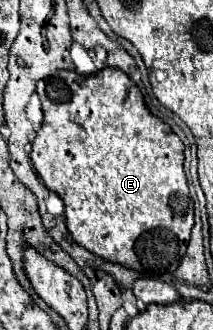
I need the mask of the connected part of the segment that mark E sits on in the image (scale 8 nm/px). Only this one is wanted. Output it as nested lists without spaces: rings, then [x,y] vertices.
[[[102,68],[92,76],[80,76],[80,74],[72,72],[72,70],[60,70],[56,74],[40,80],[38,86],[36,86],[36,92],[38,92],[40,102],[42,102],[44,122],[42,122],[42,128],[38,130],[38,134],[36,134],[34,142],[32,142],[30,156],[32,156],[36,172],[42,176],[46,186],[64,200],[66,226],[68,226],[68,232],[72,234],[72,238],[80,246],[84,246],[86,250],[94,252],[96,256],[100,256],[100,258],[104,258],[108,262],[116,262],[116,264],[122,264],[126,268],[132,268],[138,274],[148,276],[148,278],[158,278],[158,276],[162,276],[166,272],[168,274],[176,272],[178,264],[182,262],[182,256],[186,254],[186,246],[188,246],[188,240],[190,240],[190,230],[194,226],[194,210],[192,210],[192,204],[190,204],[186,174],[184,174],[184,168],[182,168],[182,164],[184,164],[184,144],[182,144],[182,140],[172,132],[172,128],[168,124],[164,124],[162,120],[158,120],[156,116],[152,116],[148,112],[138,86],[124,72],[118,72],[114,68]]]

